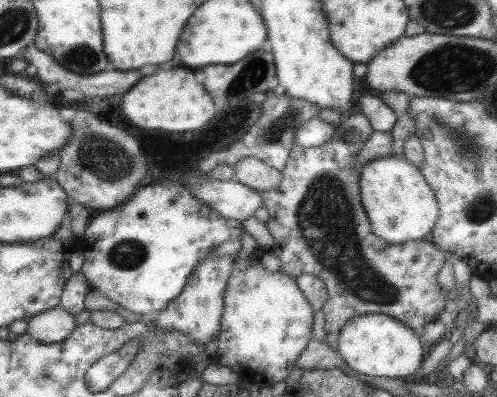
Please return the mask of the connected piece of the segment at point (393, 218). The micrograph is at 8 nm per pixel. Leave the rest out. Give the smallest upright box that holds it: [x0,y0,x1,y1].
[360,155,439,244]

